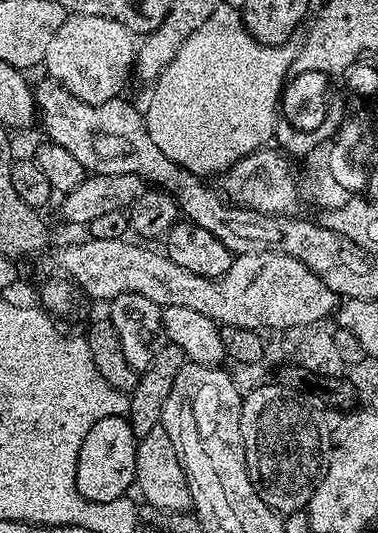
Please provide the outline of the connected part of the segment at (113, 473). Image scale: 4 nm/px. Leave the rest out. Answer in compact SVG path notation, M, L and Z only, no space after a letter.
M104 416L88 428L76 460L76 488L90 502L111 502L123 497L136 482L136 452L139 437L126 416Z

